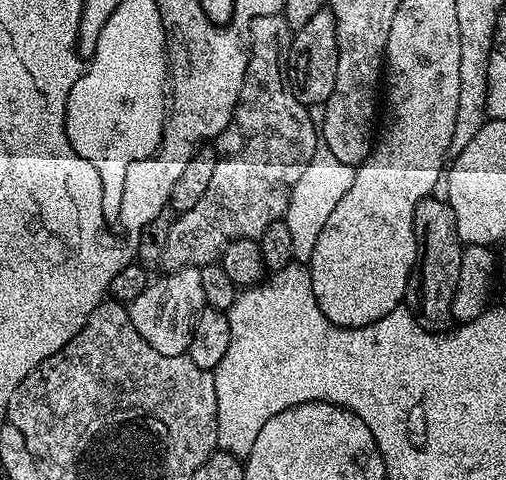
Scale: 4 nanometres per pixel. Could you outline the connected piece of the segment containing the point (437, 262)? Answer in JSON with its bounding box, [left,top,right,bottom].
[405,197,463,333]

